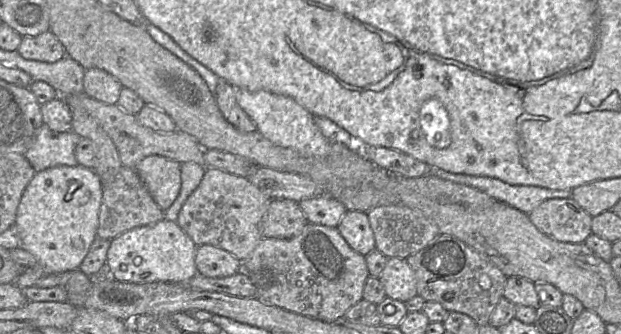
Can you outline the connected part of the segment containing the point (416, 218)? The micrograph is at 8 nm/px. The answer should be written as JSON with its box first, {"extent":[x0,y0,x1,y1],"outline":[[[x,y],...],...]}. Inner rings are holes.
{"extent":[367,205,440,259],"outline":[[[404,205],[377,206],[368,211],[367,215],[375,238],[375,249],[387,258],[406,259],[440,234],[438,227],[431,220],[421,212]]]}

